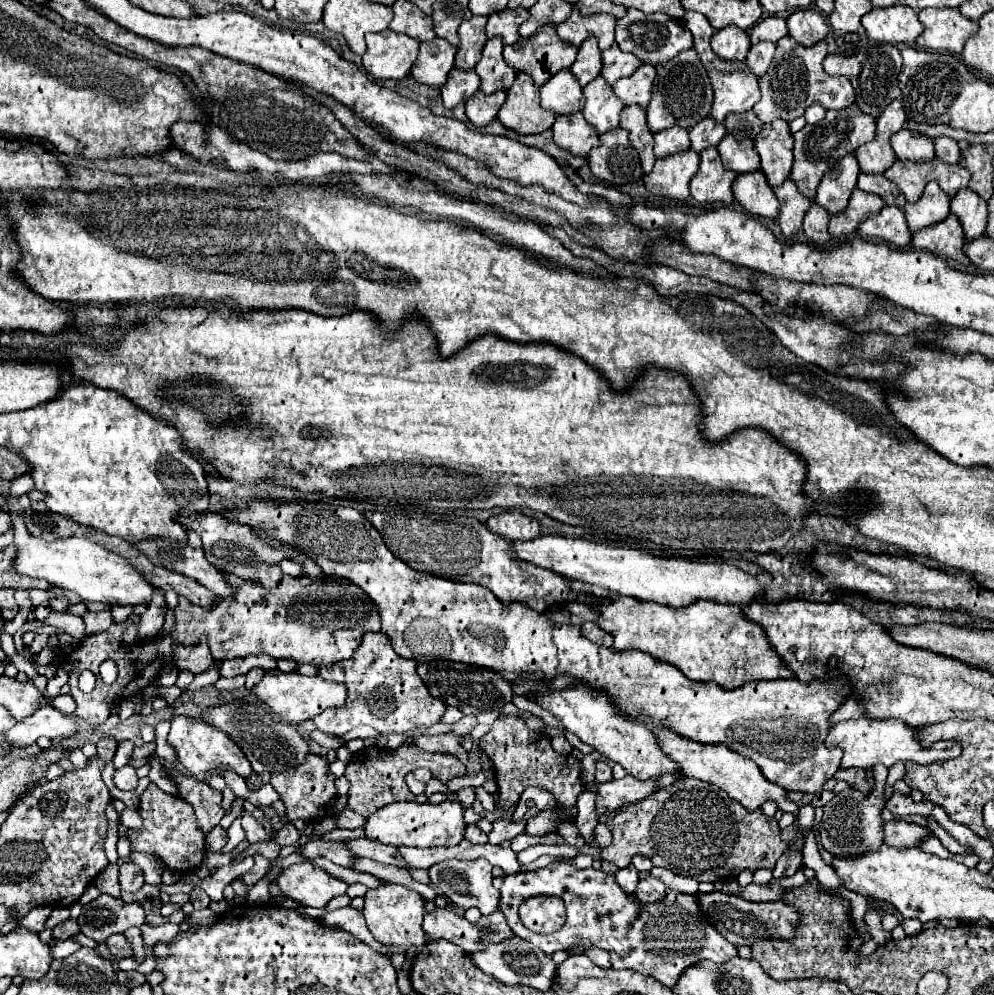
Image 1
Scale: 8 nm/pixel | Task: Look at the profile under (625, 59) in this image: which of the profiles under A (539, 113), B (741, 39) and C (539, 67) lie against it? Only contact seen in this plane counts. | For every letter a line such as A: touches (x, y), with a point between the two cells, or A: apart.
A: apart
B: apart
C: apart

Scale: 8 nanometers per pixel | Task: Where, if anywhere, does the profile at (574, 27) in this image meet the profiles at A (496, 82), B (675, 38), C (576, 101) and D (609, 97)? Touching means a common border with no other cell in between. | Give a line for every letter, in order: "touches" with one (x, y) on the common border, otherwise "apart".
A: apart
B: touches (614, 29)
C: apart
D: apart

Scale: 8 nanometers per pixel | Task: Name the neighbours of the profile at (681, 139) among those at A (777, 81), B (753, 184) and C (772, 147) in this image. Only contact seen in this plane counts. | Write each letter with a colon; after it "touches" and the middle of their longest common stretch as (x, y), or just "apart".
A: apart
B: apart
C: apart

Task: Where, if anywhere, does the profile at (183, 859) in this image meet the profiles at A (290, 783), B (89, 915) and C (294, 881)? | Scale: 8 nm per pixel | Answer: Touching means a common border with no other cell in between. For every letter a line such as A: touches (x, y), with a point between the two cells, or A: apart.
A: apart
B: apart
C: apart

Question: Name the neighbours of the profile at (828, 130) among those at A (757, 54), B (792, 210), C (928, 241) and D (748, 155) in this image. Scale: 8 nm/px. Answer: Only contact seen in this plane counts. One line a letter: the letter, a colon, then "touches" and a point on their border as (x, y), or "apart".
A: apart
B: touches (799, 190)
C: apart
D: apart

